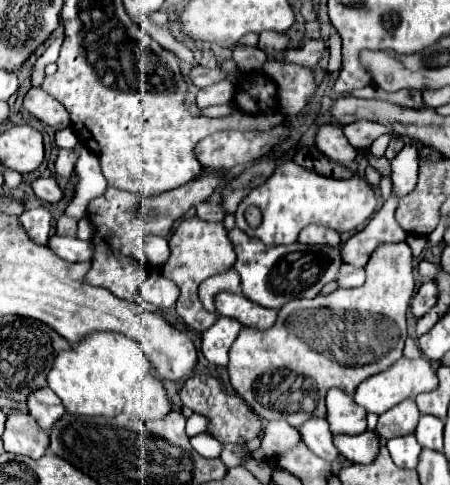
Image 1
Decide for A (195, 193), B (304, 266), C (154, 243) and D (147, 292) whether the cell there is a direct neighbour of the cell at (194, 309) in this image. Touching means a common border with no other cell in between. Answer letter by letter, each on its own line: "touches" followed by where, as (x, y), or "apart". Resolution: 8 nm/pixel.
A: touches (174, 226)
B: touches (233, 248)
C: touches (169, 253)
D: touches (174, 283)

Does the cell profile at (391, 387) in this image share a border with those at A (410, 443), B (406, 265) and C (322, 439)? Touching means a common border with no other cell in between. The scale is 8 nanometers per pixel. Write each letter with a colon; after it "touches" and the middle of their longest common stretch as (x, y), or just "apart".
A: apart
B: touches (375, 373)
C: apart

